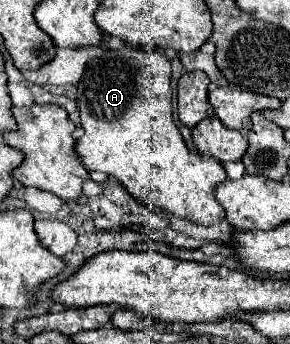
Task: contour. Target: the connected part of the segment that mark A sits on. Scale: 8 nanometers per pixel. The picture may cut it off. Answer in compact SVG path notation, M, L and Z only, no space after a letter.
M129 45L109 49L101 57L89 61L83 79L77 85L77 105L81 111L83 135L75 145L87 171L101 171L109 179L121 183L127 193L147 207L189 219L197 225L215 225L225 217L223 207L215 199L215 187L227 179L225 169L213 157L191 153L171 117L171 63L163 53L141 51Z

